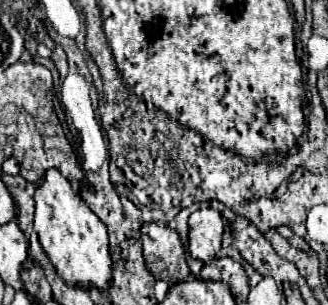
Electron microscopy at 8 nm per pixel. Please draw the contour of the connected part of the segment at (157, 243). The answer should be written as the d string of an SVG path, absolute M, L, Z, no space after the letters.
M155 222L141 226L143 260L147 270L155 280L165 280L167 284L185 282L189 276L189 266L185 258L179 234L169 226L159 226Z

